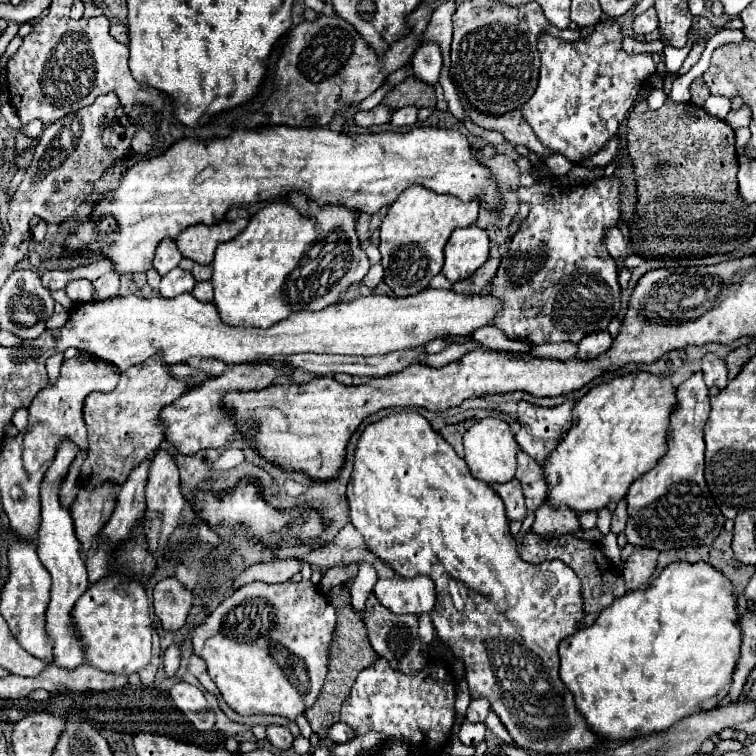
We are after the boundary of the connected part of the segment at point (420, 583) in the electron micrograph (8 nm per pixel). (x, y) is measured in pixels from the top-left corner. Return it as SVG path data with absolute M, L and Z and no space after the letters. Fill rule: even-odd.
M428 576L380 578L374 596L394 614L424 614L434 608L436 592Z

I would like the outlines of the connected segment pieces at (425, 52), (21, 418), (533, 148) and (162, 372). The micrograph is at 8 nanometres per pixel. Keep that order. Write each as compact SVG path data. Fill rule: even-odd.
M428 42L418 46L418 50L412 56L412 68L420 80L424 80L426 84L436 84L442 68L442 54L438 44Z
M25 408L16 410L12 416L12 424L18 429L19 432L26 431L28 425L28 410Z
M462 100L464 108L466 108L466 114L482 128L486 130L498 130L504 134L504 138L510 142L510 144L522 144L526 146L530 152L534 152L540 160L548 158L552 154L550 148L542 146L542 142L538 140L538 136L532 132L532 128L526 124L524 116L520 110L512 110L504 116L480 116L480 112L472 112L472 108L468 108L468 100Z
M152 356L144 364L126 370L112 392L92 392L86 396L82 418L88 428L90 450L80 468L80 486L96 488L104 482L122 486L130 472L164 442L164 426L158 424L158 412L180 398L184 390L184 382L170 376L170 366Z

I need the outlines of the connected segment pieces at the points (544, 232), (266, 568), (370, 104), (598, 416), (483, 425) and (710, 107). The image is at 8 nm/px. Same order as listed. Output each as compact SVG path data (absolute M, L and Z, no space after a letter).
M552 176L536 180L530 188L520 188L520 200L530 204L530 212L508 242L506 256L502 258L498 274L490 286L492 294L504 298L504 308L494 320L496 328L504 330L512 340L538 346L548 342L578 344L582 336L608 326L620 310L620 286L616 260L608 254L604 244L604 230L618 222L620 190L622 184L616 176L596 180L590 186L572 188L562 188Z
M286 556L286 558L274 558L270 562L262 562L262 564L254 564L248 570L244 570L238 580L236 586L244 586L250 582L266 582L266 584L280 584L290 580L296 572L302 570L304 560L302 558L294 558L294 556Z
M384 82L376 92L372 92L372 94L368 96L362 104L358 104L358 110L372 110L374 106L378 106L378 104L382 102L382 98L388 94L388 90L390 90L390 88L392 88L392 86Z
M648 372L618 376L592 388L576 402L572 410L572 428L542 466L548 480L548 502L554 508L566 504L574 512L596 512L610 502L620 502L626 496L630 484L652 470L656 462L666 454L670 414L676 404L676 386L668 378L660 378Z
M482 418L474 426L470 426L464 434L464 460L474 478L484 480L488 484L502 484L514 478L516 474L516 452L518 444L512 428L498 418Z
M710 96L706 102L704 102L704 110L720 120L726 118L728 110L730 110L730 100L726 96Z

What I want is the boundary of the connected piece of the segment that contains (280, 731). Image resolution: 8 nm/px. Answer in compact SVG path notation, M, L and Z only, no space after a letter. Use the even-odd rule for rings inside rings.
M268 726L268 742L278 750L292 748L292 734L286 726Z

